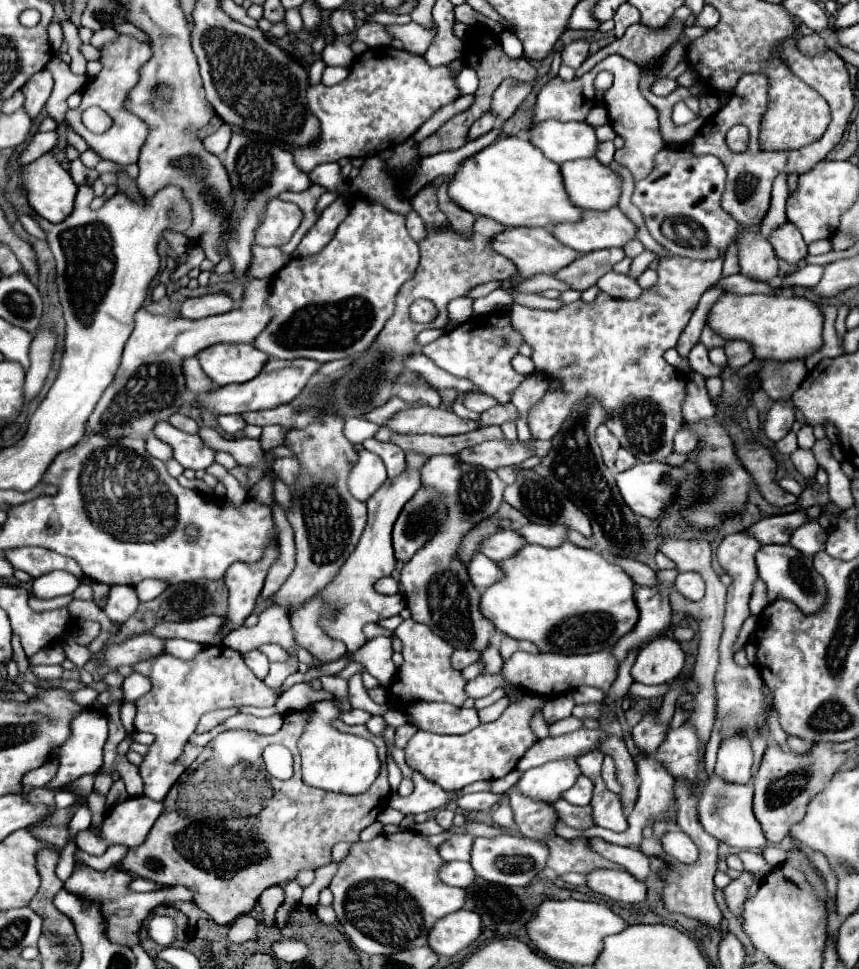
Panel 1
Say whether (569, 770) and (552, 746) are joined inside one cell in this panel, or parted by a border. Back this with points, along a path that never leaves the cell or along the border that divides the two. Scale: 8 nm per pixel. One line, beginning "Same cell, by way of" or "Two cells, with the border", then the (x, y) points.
Two cells, with the border (522, 774), (525, 771), (528, 771), (529, 769), (540, 767), (541, 765), (548, 763), (549, 761), (576, 758)

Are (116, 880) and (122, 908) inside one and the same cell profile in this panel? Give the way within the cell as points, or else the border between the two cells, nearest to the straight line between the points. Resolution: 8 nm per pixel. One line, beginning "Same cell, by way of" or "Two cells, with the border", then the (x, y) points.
Same cell, by way of (119, 894)

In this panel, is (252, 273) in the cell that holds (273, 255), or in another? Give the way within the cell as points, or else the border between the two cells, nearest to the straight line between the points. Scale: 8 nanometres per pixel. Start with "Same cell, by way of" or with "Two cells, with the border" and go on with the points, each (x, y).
Same cell, by way of (265, 269)

